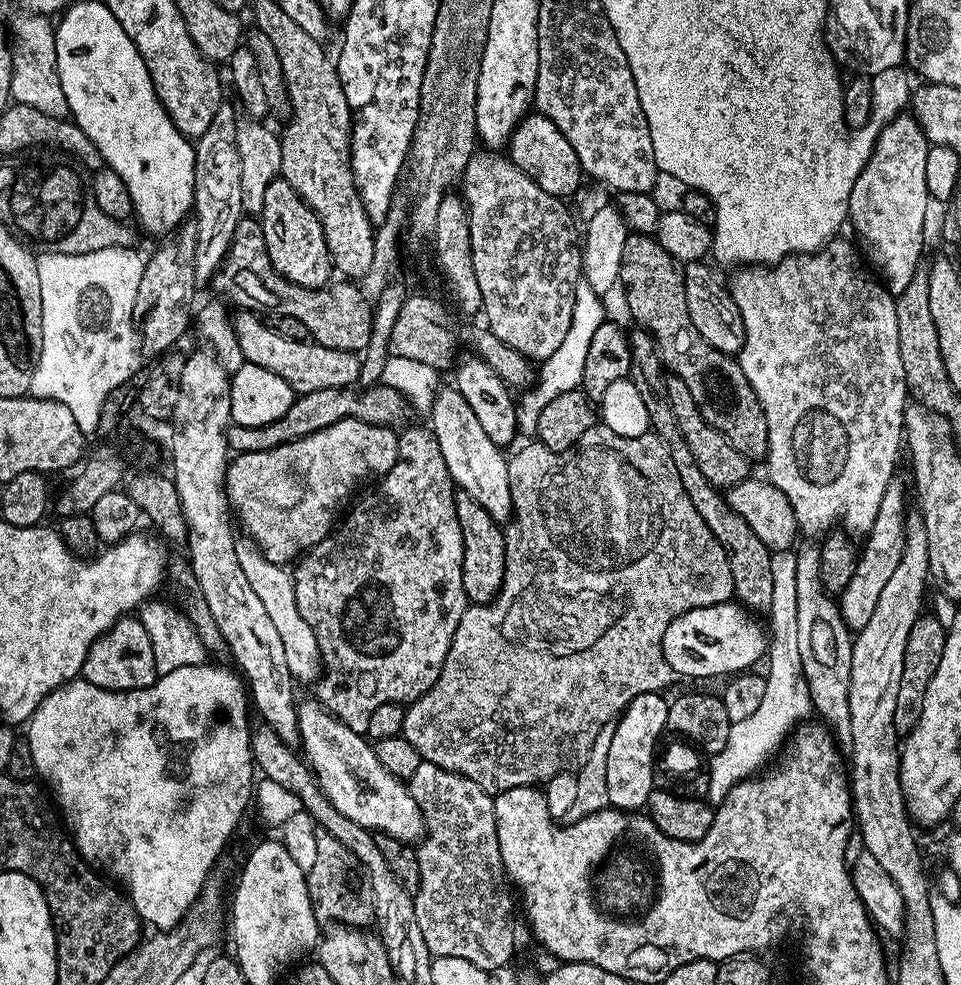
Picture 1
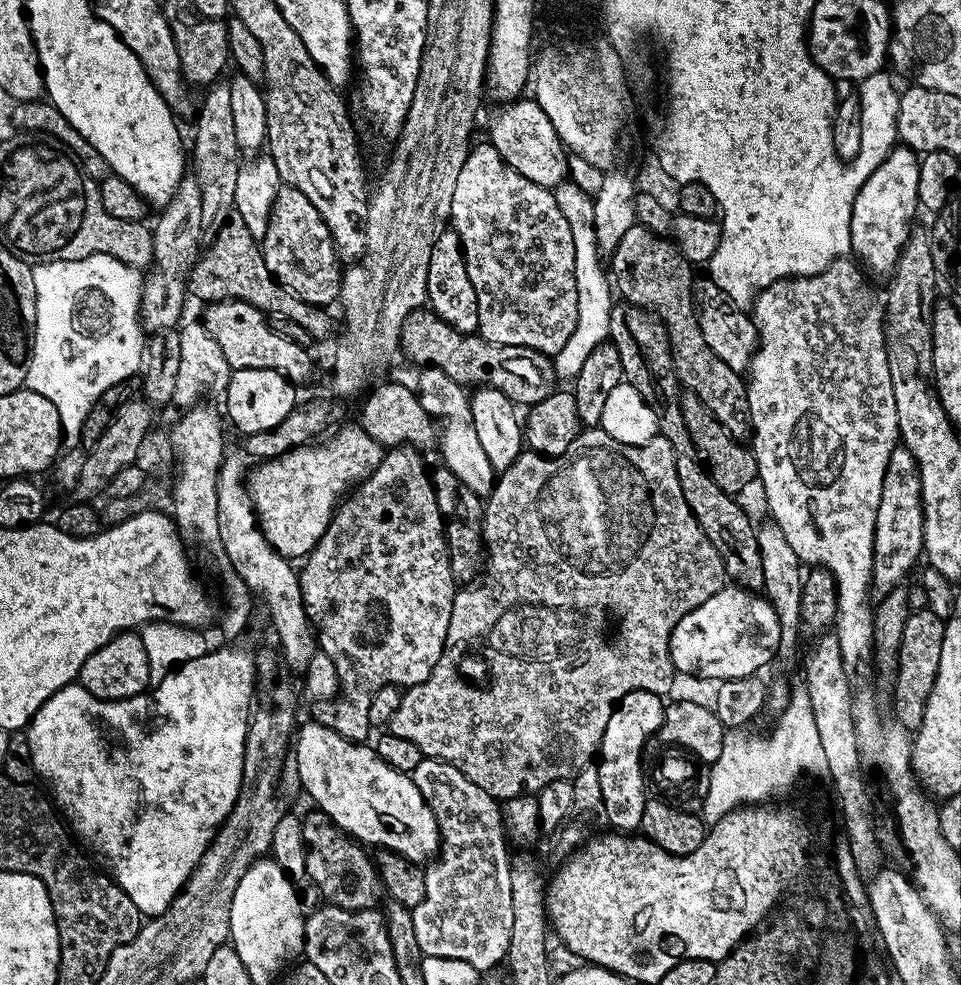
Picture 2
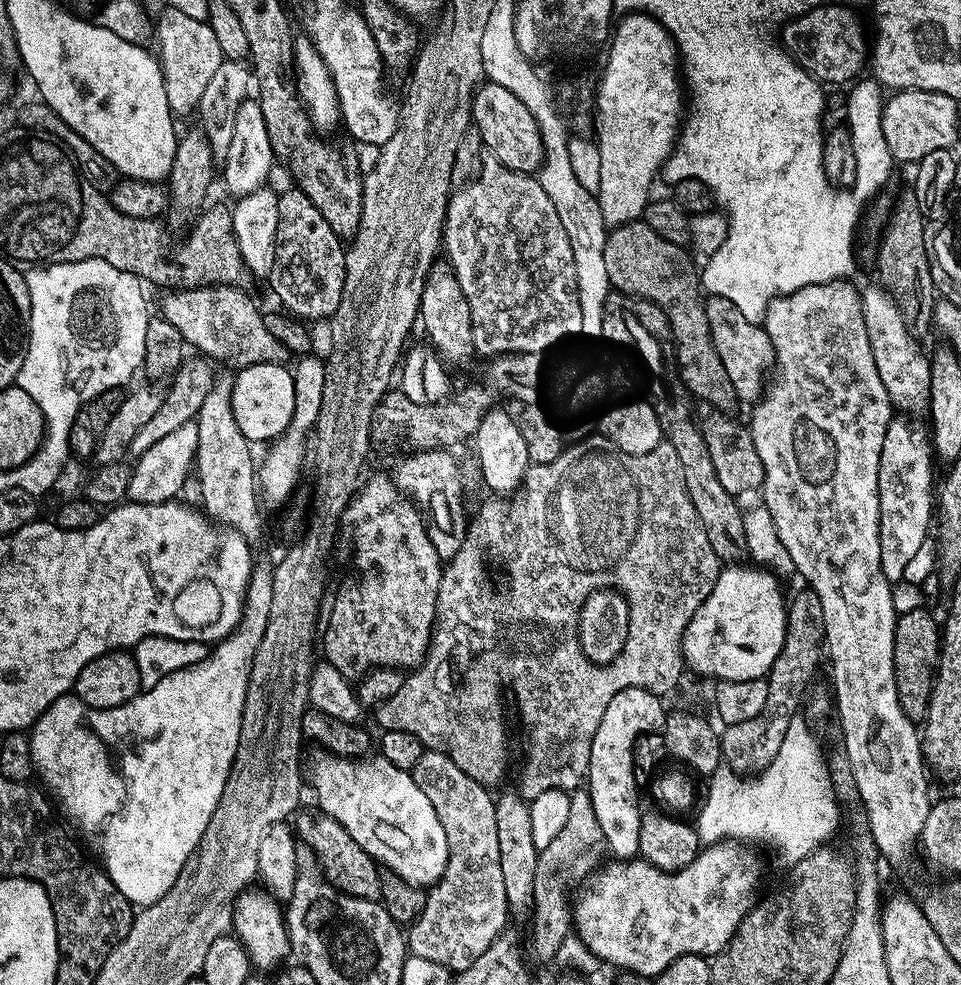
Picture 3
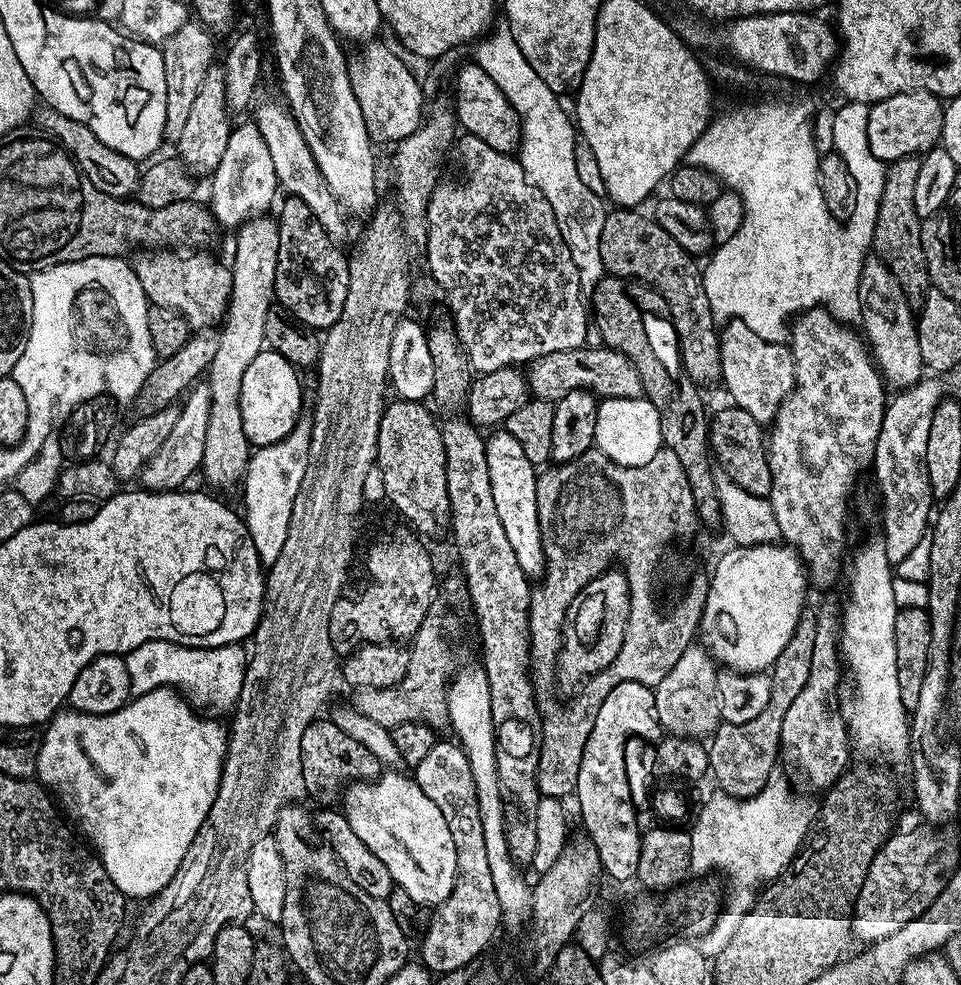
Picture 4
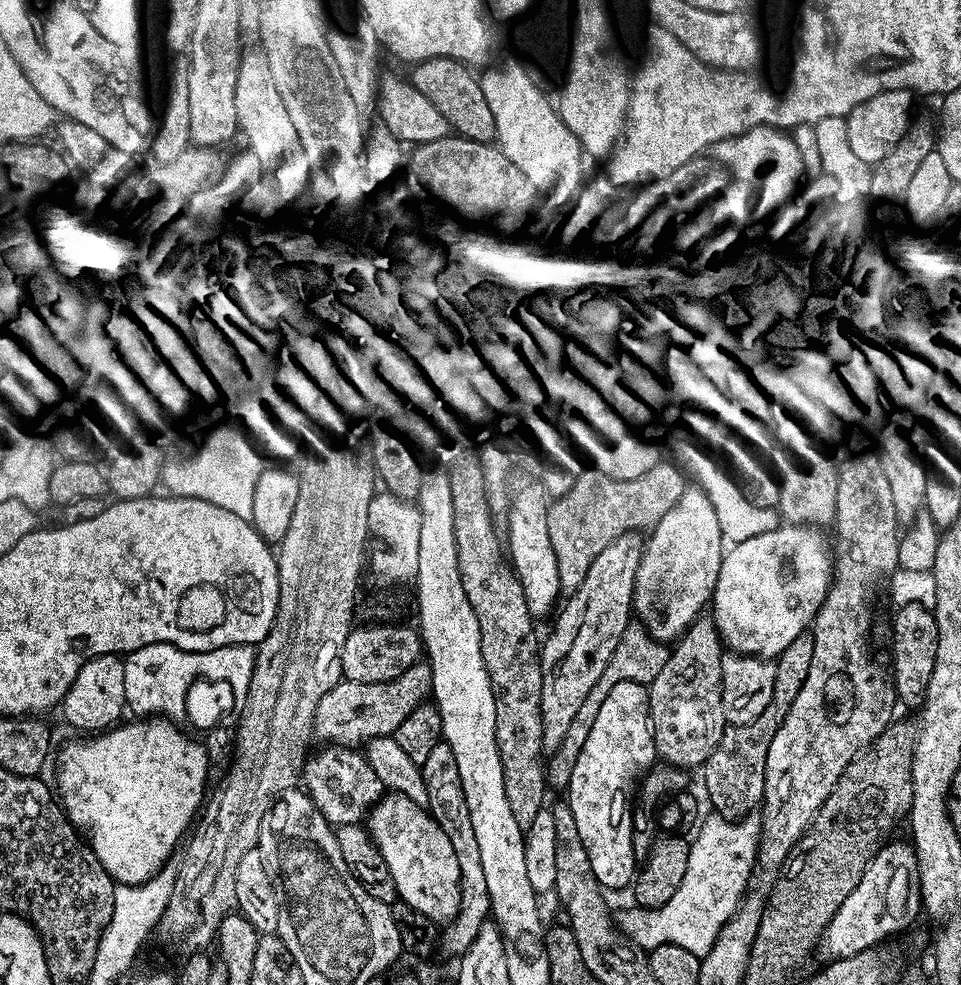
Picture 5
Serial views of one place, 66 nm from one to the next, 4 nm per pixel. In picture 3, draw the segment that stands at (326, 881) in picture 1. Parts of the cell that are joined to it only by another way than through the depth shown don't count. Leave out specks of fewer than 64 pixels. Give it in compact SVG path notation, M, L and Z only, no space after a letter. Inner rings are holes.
M319 806L311 807L295 813L294 831L312 849L325 878L347 896L379 901L381 869L376 861L366 854L366 850L362 850L362 846L358 846L358 842L354 842L354 838L350 838L350 834L346 834L346 826L342 826L342 822L330 818L330 814L323 812Z

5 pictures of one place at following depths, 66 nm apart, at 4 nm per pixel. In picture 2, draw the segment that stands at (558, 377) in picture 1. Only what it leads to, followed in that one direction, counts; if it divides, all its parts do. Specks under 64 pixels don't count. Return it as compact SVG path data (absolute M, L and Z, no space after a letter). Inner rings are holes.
M571 182L559 184L554 191L566 222L570 222L570 235L574 237L574 278L578 286L578 322L574 334L570 334L570 342L566 342L566 346L562 346L562 350L556 353L554 363L557 377L574 378L578 370L582 370L586 358L590 358L590 350L594 350L609 339L608 327L614 303L614 288L605 265L604 268L600 265L602 253L600 247L596 245L593 197L583 193Z

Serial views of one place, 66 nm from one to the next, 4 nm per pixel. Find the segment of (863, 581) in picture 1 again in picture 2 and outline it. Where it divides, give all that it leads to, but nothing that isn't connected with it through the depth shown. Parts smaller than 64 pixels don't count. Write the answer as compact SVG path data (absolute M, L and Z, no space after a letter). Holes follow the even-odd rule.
M897 446L890 454L890 462L886 466L886 474L882 478L882 498L878 506L878 518L876 519L876 529L874 530L874 566L872 567L872 586L873 589L880 594L887 594L901 587L905 582L904 579L908 576L908 571L916 564L916 559L921 559L924 550L924 507L922 506L922 482L918 474L918 466L914 462L914 458L910 454L910 450L903 446Z

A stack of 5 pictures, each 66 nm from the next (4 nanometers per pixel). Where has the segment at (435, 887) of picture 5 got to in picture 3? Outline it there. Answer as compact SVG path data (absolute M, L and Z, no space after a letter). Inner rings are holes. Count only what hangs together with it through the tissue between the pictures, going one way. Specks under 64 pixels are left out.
M379 754L371 758L320 755L312 764L312 788L319 808L330 814L330 818L342 822L346 834L350 834L377 865L411 884L437 884L448 862L446 830L442 830L430 798L422 794L412 773L398 770L398 766Z

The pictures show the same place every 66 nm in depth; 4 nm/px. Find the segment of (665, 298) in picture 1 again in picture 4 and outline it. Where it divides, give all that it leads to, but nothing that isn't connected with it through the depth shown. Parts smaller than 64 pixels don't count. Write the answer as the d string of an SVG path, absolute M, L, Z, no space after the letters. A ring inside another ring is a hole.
M612 210L608 214L612 220L604 217L608 228L602 226L600 239L605 273L621 276L623 280L638 280L662 294L662 298L666 298L675 339L680 339L679 363L695 373L698 380L700 375L701 385L716 384L721 379L721 333L718 331L717 317L712 314L710 298L706 298L704 293L704 273L697 257L682 250L682 246L678 246L678 242L674 242L666 230L656 225L655 219L648 217L647 220L640 210Z

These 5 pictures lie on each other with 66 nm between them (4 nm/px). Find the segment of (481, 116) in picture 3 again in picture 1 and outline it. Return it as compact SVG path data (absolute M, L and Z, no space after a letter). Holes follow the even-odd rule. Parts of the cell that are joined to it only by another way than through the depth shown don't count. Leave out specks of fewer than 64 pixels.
M539 114L525 116L508 141L506 152L512 163L518 166L518 170L522 170L534 183L542 186L546 194L568 198L571 192L579 190L582 165L578 154L567 141L566 134L562 134L562 130L558 130L558 126L550 122L550 118Z

